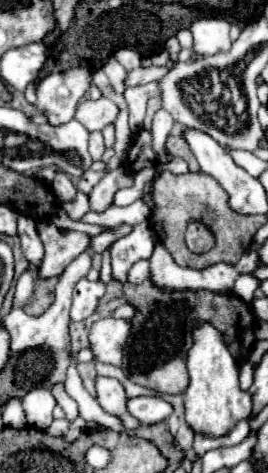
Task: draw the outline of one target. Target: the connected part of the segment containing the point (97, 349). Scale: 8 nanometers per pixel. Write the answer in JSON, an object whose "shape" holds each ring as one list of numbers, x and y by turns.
{"shape":[[112,316,102,318,94,322,90,328,90,348,100,362,120,366,128,336,130,336,130,322,114,320]]}

